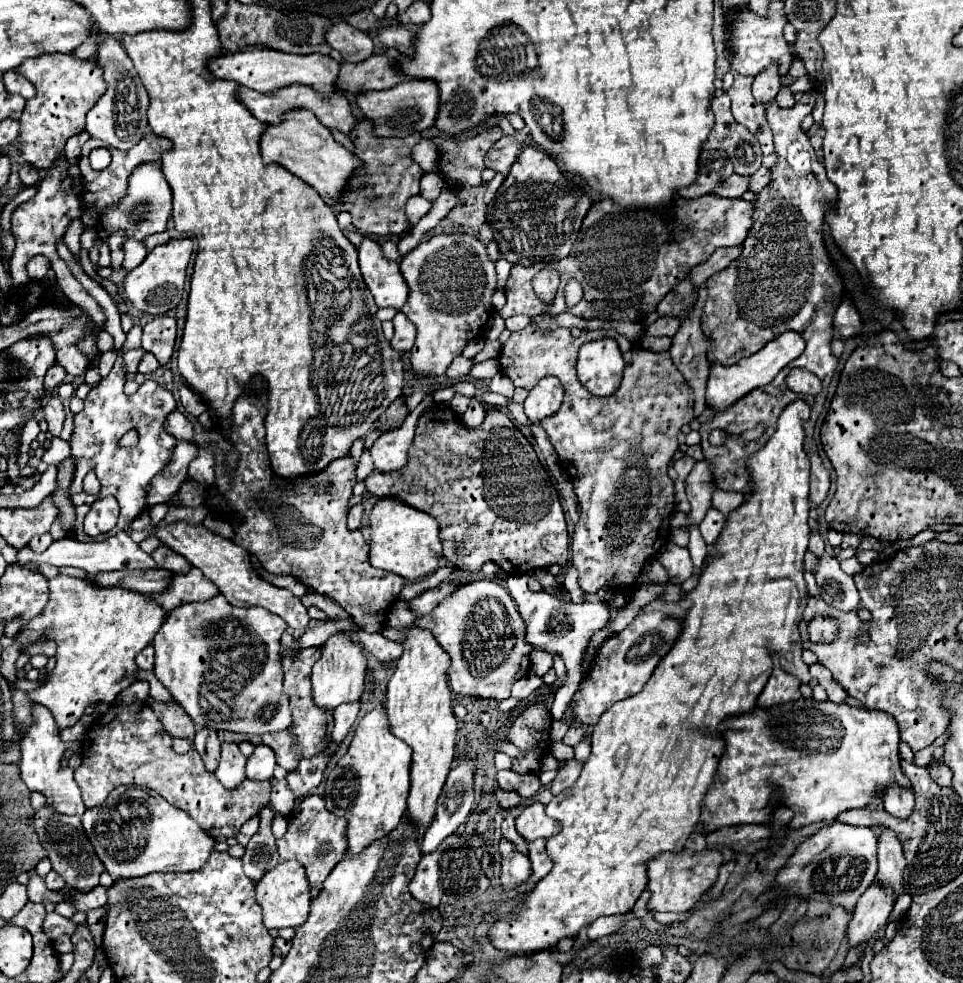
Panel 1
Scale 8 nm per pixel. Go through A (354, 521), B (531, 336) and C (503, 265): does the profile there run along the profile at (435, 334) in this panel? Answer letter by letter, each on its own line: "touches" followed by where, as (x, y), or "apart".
A: apart
B: apart
C: touches (496, 276)

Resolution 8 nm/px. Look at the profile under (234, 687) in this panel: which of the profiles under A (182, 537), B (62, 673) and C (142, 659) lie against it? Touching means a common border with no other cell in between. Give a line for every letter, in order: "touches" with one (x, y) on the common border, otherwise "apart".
A: touches (254, 605)
B: touches (159, 628)
C: touches (153, 656)

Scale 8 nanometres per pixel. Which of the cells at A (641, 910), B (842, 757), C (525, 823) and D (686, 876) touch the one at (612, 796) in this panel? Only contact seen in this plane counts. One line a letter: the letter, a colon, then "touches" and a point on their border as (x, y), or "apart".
A: touches (638, 898)
B: touches (719, 758)
C: touches (556, 820)
D: touches (657, 856)

